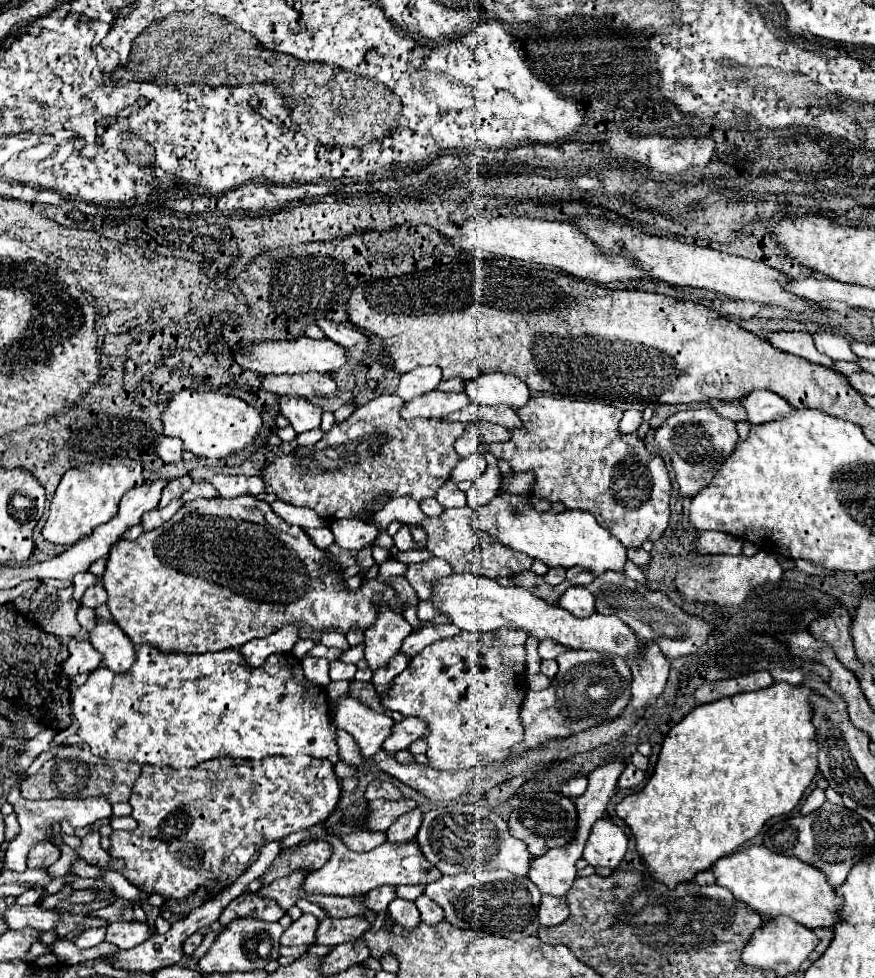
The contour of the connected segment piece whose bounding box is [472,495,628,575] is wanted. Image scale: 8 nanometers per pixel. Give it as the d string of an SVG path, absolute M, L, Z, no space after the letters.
M496 495L490 503L478 507L472 515L472 527L478 533L496 537L502 545L526 553L532 559L544 561L548 567L584 567L592 569L594 575L610 571L624 571L628 561L624 545L614 539L588 511L566 509L562 513L536 511L518 495Z

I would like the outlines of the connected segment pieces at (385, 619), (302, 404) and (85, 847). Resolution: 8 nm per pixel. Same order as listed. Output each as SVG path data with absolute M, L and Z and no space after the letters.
M376 593L372 597L372 603L378 607L378 613L372 627L364 631L364 643L366 643L366 661L374 671L386 665L400 651L400 645L404 637L412 633L412 627L402 615L394 613L388 607L384 595Z
M282 395L278 397L278 405L280 405L280 415L288 419L288 423L296 433L320 427L322 409L312 405L310 401L304 401L302 397L296 395Z
M90 831L86 837L82 837L80 847L76 849L76 853L80 855L80 859L84 859L90 865L110 865L114 869L122 869L124 863L120 859L112 859L102 847L100 847L100 833L98 831Z

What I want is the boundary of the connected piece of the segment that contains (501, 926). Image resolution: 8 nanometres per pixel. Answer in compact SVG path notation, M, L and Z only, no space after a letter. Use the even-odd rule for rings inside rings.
M466 871L454 877L440 877L426 885L426 895L444 909L444 917L462 929L478 929L498 937L510 937L514 941L536 935L540 891L524 875L512 875L508 871Z

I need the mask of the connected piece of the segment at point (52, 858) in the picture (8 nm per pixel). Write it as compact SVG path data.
M40 841L30 849L26 865L28 865L28 869L46 869L52 863L56 863L58 857L60 857L60 849L54 843Z

